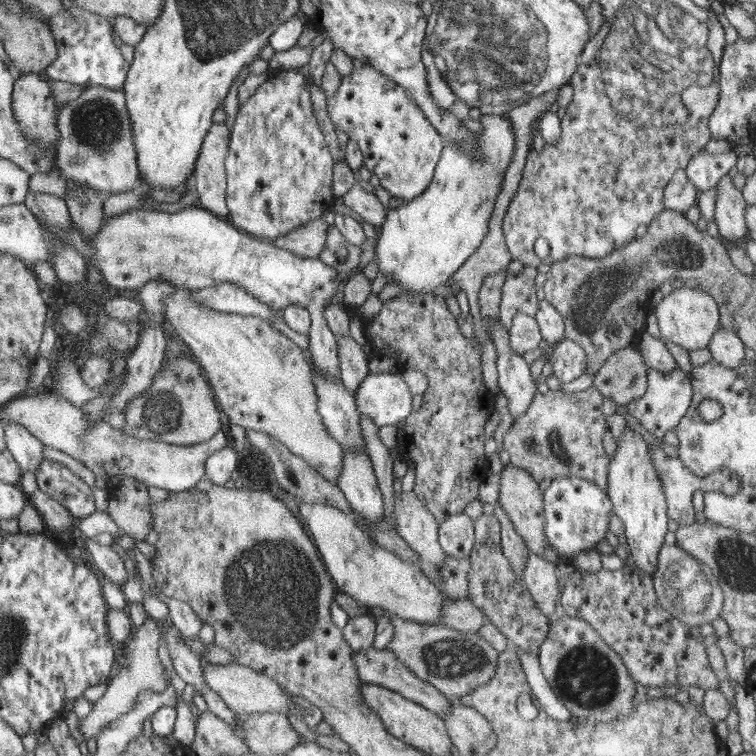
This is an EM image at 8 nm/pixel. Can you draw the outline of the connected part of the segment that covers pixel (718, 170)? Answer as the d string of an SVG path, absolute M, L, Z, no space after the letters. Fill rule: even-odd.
M704 149L690 158L684 169L688 179L699 192L715 188L732 167L737 164L738 157L734 151L728 153L708 153Z

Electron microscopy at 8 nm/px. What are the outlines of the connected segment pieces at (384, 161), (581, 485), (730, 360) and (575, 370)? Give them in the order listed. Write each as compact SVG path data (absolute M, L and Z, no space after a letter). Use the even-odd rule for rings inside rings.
M374 66L354 68L352 74L342 77L338 91L332 98L327 98L327 114L336 130L348 134L348 138L358 144L363 154L363 165L370 170L391 196L402 198L404 202L419 197L432 183L439 158L446 147L443 135L431 125L418 104L410 97L406 88L394 80L380 74Z
M558 477L551 480L543 491L544 515L546 516L547 536L558 555L575 558L582 551L595 549L595 545L606 540L612 501L607 490L582 477Z
M718 329L710 339L707 348L713 356L712 360L722 366L737 367L744 359L744 348L746 345L735 331Z
M565 338L554 345L554 350L549 356L549 362L552 364L553 375L560 382L572 382L582 372L586 372L588 357L578 343Z

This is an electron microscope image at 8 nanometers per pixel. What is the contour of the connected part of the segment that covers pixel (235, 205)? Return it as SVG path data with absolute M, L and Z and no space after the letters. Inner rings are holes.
M296 69L277 70L240 106L225 161L226 202L229 208L226 220L232 226L260 239L281 243L281 238L285 237L286 241L292 229L307 224L308 220L320 219L320 214L332 204L332 166L335 158L324 146L323 129L315 115L310 87L304 75Z

